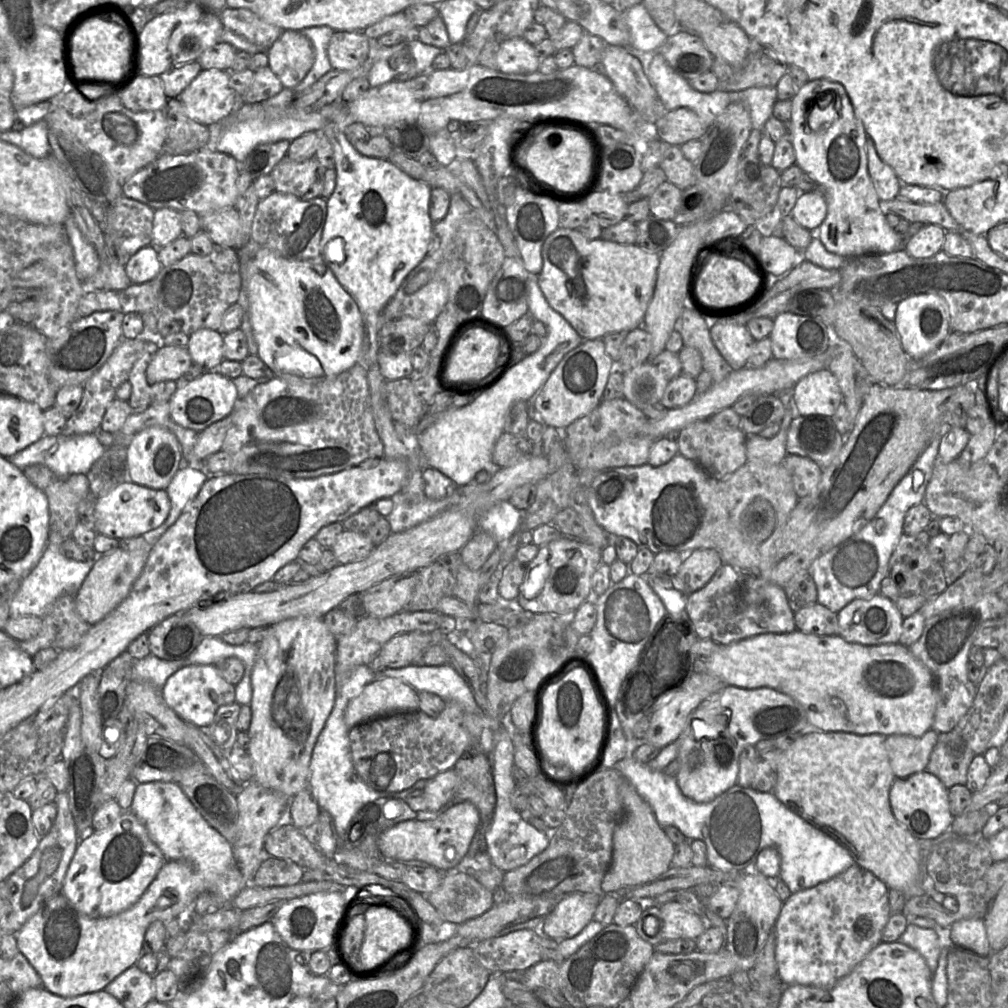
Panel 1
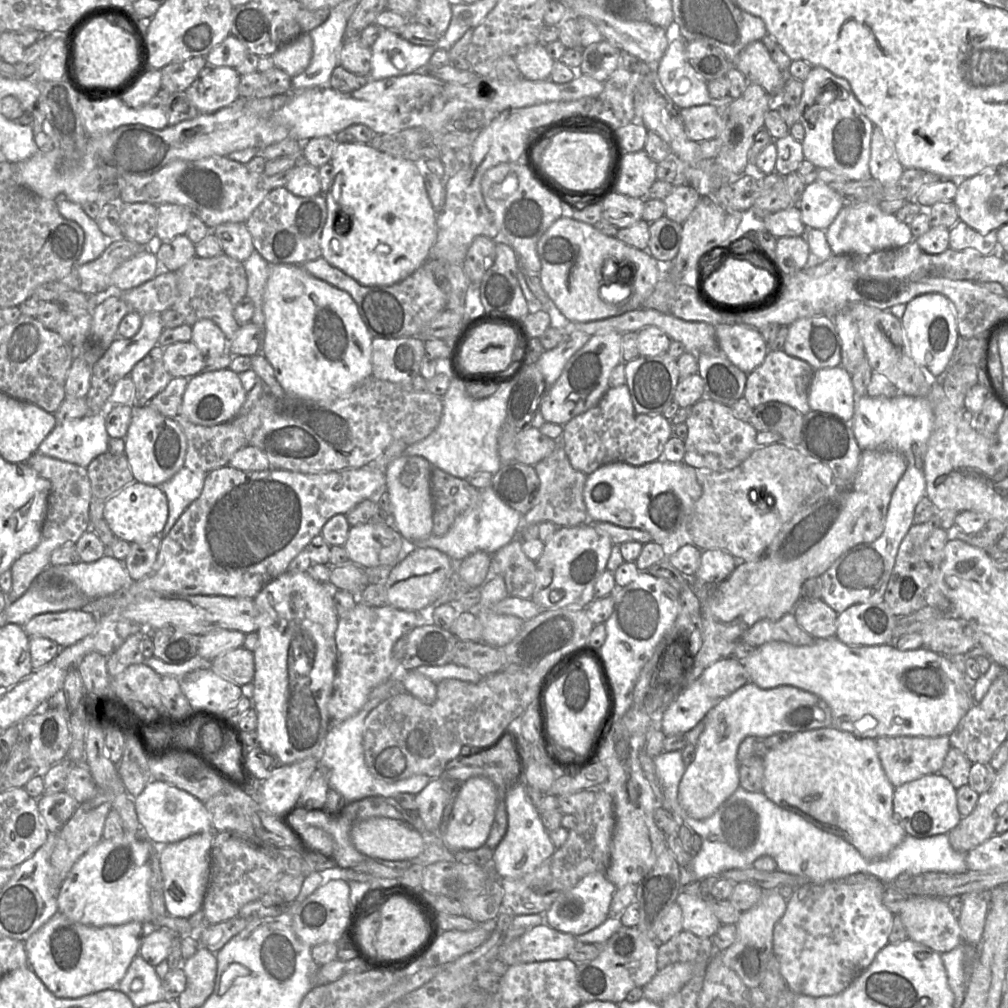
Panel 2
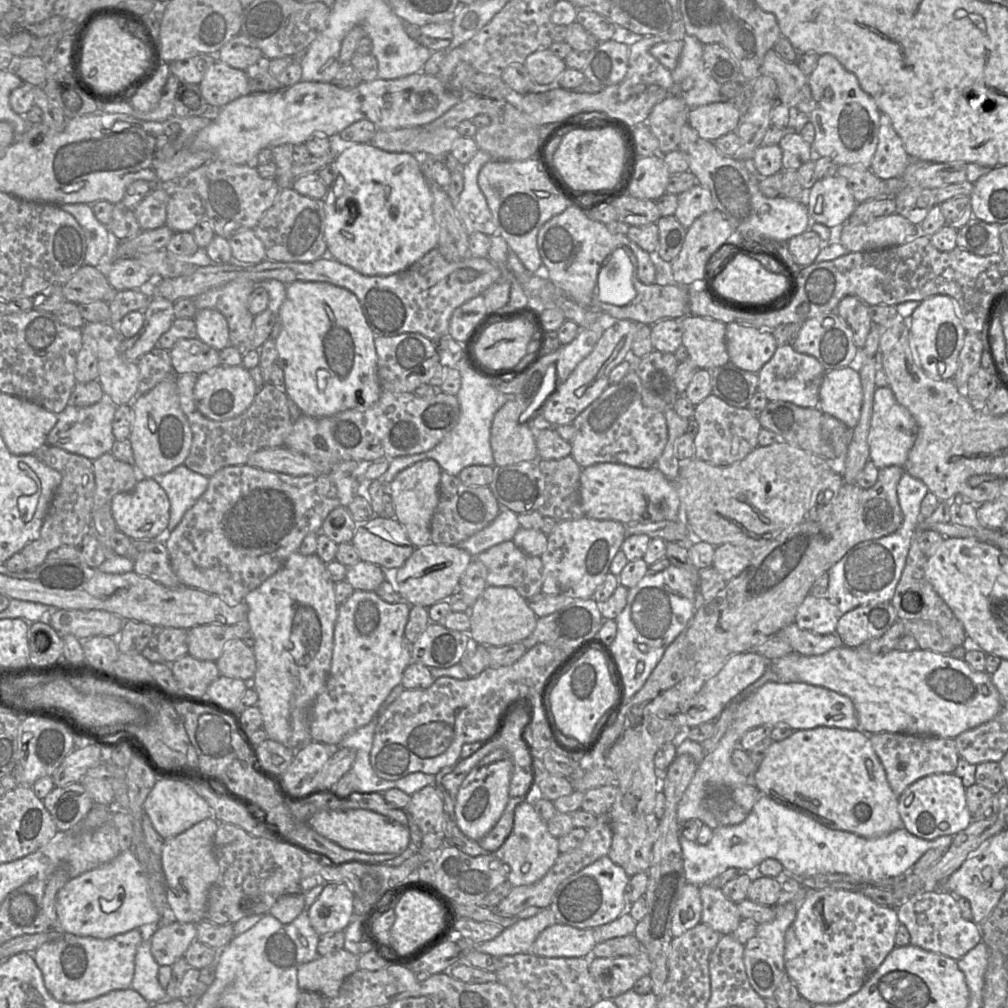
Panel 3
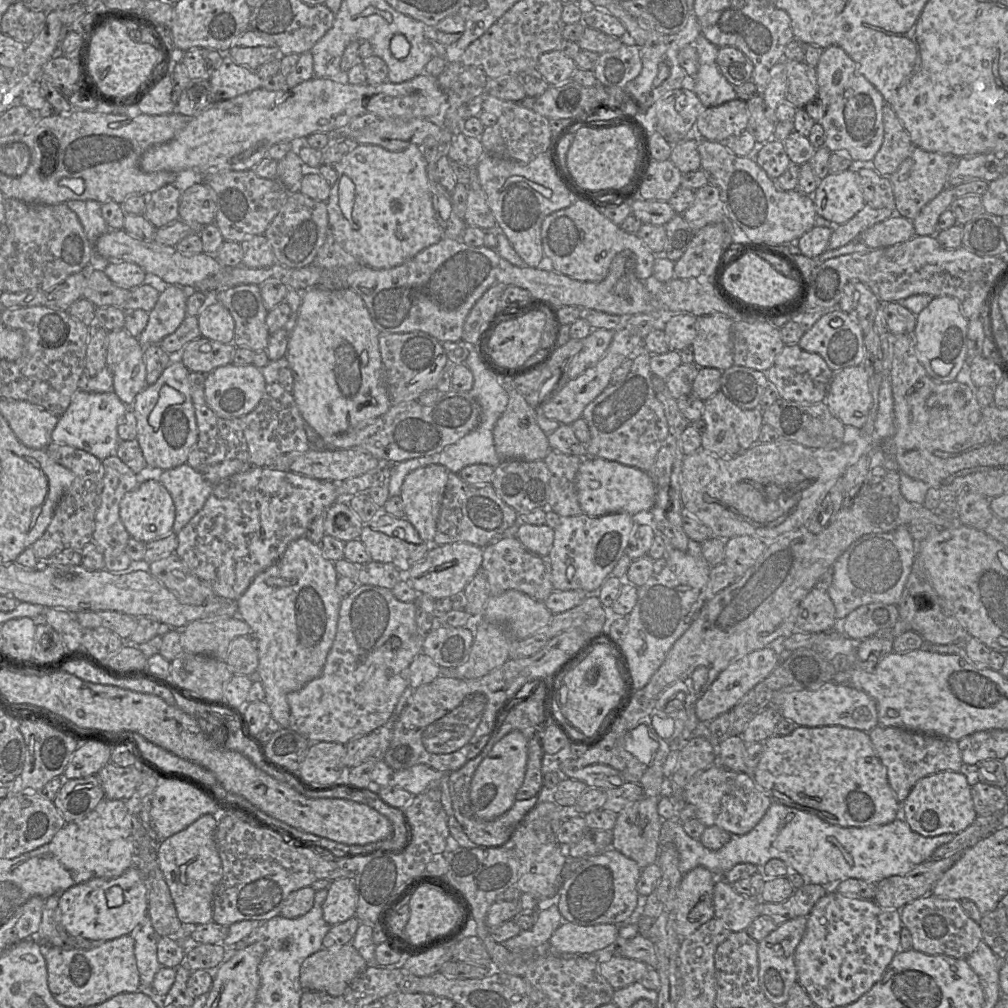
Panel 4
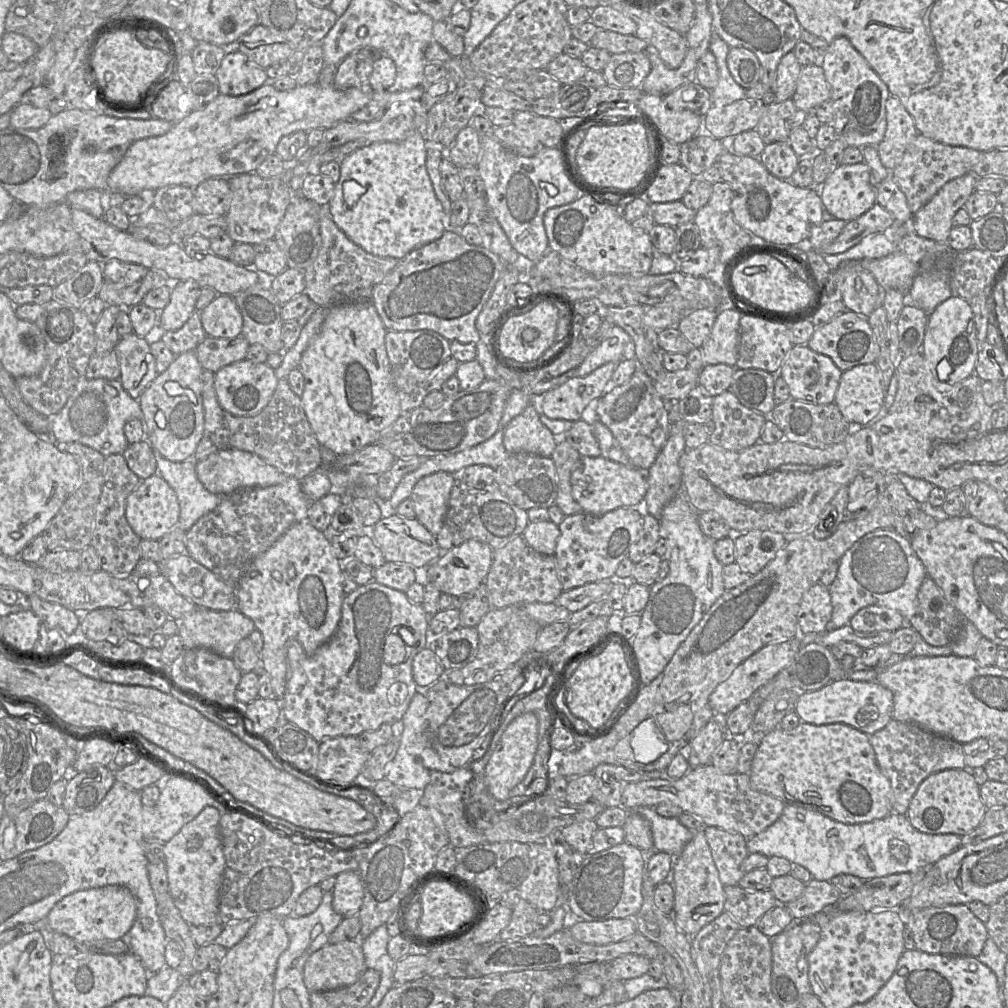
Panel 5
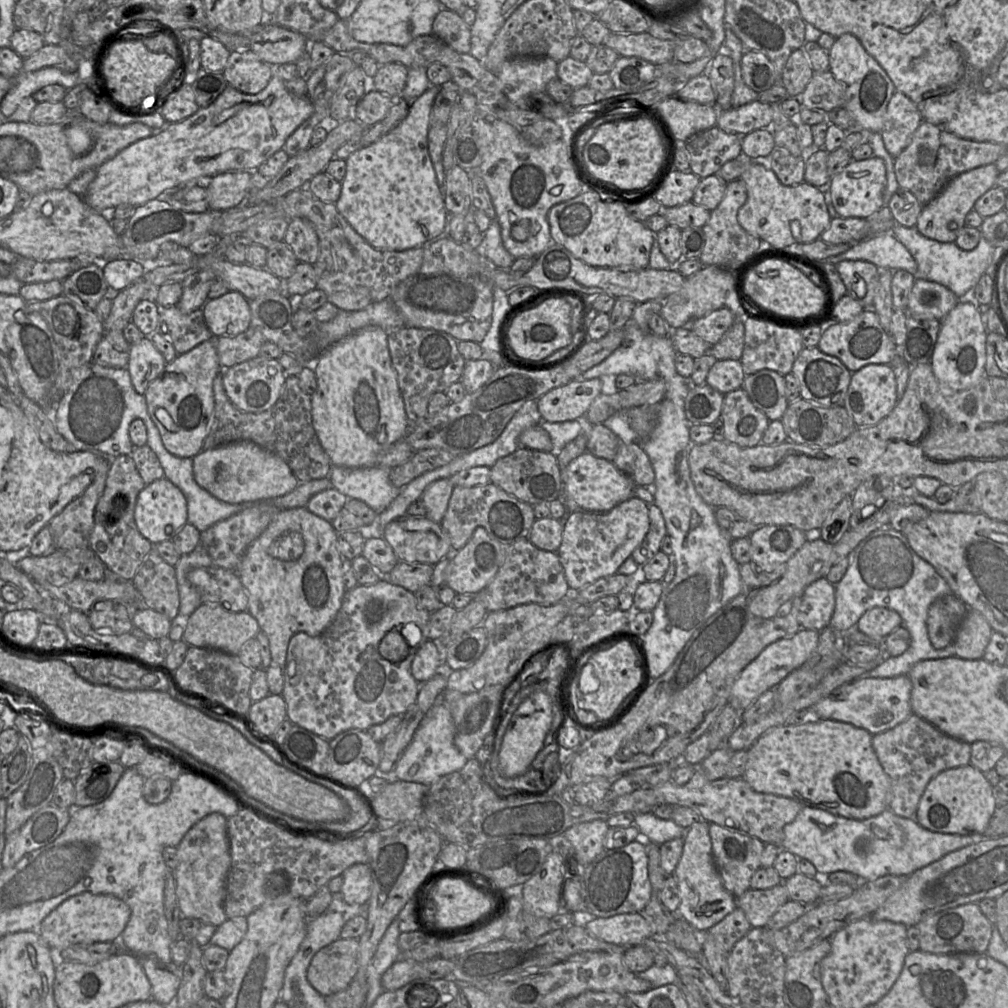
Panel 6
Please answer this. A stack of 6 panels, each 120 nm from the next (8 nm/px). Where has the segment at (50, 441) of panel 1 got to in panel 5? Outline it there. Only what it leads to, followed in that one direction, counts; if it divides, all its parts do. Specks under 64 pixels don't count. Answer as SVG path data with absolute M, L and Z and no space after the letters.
M83 377L79 380L79 382L76 384L73 392L71 393L69 399L67 400L64 407L54 416L46 416L50 419L50 437L51 439L56 442L56 444L66 444L66 443L80 443L82 445L88 446L90 448L93 448L94 450L97 450L100 452L104 457L107 457L112 454L122 454L124 450L128 446L127 439L124 434L124 424L129 419L142 419L143 418L143 412L141 410L140 404L138 402L138 399L132 398L122 387L121 382L119 379L116 380L108 380L104 378L93 378L93 379L87 379L86 377Z

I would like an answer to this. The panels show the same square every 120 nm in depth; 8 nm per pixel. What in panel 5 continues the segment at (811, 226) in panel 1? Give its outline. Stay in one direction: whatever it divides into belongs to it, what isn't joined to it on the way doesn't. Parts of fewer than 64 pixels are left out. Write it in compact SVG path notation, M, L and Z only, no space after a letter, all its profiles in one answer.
M864 162L839 164L819 188L819 195L824 209L836 219L845 222L856 219L876 203L876 190L871 183L869 166Z

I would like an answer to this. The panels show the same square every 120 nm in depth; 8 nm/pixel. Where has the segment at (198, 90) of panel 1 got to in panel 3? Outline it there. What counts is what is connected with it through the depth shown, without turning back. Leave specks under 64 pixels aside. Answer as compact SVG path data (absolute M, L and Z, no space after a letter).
M216 60L198 84L212 110L250 94L249 77L240 69Z

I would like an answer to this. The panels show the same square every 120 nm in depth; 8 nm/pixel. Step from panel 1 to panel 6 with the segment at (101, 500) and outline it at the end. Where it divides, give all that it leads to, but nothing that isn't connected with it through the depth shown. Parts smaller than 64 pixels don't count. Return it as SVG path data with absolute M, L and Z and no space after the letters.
M163 477L146 485L138 494L134 518L139 532L152 544L171 540L187 523L187 501L181 490Z

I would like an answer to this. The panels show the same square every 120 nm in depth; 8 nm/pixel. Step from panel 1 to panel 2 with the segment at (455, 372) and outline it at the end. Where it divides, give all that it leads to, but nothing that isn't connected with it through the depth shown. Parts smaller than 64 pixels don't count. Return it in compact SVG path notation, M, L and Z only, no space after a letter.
M478 325L461 345L455 358L455 369L460 374L502 370L511 361L515 341L516 334L510 327Z

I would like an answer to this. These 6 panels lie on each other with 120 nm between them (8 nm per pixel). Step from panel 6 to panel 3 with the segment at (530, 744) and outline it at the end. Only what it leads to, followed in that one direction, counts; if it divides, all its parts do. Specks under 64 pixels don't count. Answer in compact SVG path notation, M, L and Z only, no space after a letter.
M503 748L495 749L473 767L461 783L454 805L459 829L468 838L480 840L498 822L508 801L513 773L511 755Z

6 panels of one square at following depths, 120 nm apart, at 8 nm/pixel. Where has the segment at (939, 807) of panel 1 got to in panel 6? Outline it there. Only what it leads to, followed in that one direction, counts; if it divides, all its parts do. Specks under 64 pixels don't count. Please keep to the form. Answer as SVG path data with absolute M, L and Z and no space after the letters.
M967 764L940 772L927 784L914 819L933 832L982 837L997 808L993 786L984 773Z

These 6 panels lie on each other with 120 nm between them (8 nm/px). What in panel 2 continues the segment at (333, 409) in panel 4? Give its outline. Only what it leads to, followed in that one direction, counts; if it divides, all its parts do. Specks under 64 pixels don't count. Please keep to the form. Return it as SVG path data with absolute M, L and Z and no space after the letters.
M269 264L269 275L264 288L263 295L263 315L264 315L264 337L263 351L260 352L268 360L274 370L275 378L282 387L284 393L289 396L312 400L320 405L328 405L335 400L345 397L352 389L364 379L372 376L372 340L365 323L359 313L358 307L353 298L341 289L318 279L309 274L302 265L299 264Z

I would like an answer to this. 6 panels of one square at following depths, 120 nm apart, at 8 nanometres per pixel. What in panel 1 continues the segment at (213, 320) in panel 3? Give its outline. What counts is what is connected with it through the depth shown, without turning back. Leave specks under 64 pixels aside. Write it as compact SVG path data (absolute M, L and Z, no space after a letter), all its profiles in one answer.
M200 328L189 335L187 350L193 364L215 370L224 359L223 335L217 330Z

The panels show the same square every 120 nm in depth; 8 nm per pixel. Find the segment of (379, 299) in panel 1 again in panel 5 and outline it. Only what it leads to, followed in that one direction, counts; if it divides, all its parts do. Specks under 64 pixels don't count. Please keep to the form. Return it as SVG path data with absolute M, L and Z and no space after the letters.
M419 131L404 141L372 143L345 156L340 161L341 174L335 195L328 205L335 224L355 244L377 257L401 260L410 252L441 238L447 224L427 171L426 156L426 141Z

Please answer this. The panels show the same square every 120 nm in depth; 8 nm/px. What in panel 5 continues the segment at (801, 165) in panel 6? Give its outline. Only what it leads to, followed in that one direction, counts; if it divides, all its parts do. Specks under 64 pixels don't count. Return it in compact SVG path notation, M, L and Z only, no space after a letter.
M774 142L766 144L758 159L775 177L790 180L800 157L793 151L788 142Z

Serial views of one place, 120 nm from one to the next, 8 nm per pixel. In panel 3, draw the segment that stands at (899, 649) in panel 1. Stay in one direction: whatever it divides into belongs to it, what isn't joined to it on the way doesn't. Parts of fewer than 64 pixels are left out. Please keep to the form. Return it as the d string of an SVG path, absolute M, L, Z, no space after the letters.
M843 645L841 647L833 648L822 655L806 656L792 652L782 658L770 661L769 669L774 673L774 678L771 680L778 680L780 682L811 684L814 686L827 688L829 690L849 697L854 704L856 716L858 719L858 728L855 730L862 731L868 736L881 732L891 732L954 739L959 734L991 720L998 714L1002 707L1000 694L991 680L991 675L986 673L985 671L974 671L964 659L957 659L951 657L950 655L942 655L934 651L923 650L920 648L913 651L899 651L893 649L886 653L873 654L866 650L865 645L855 648L846 647Z

